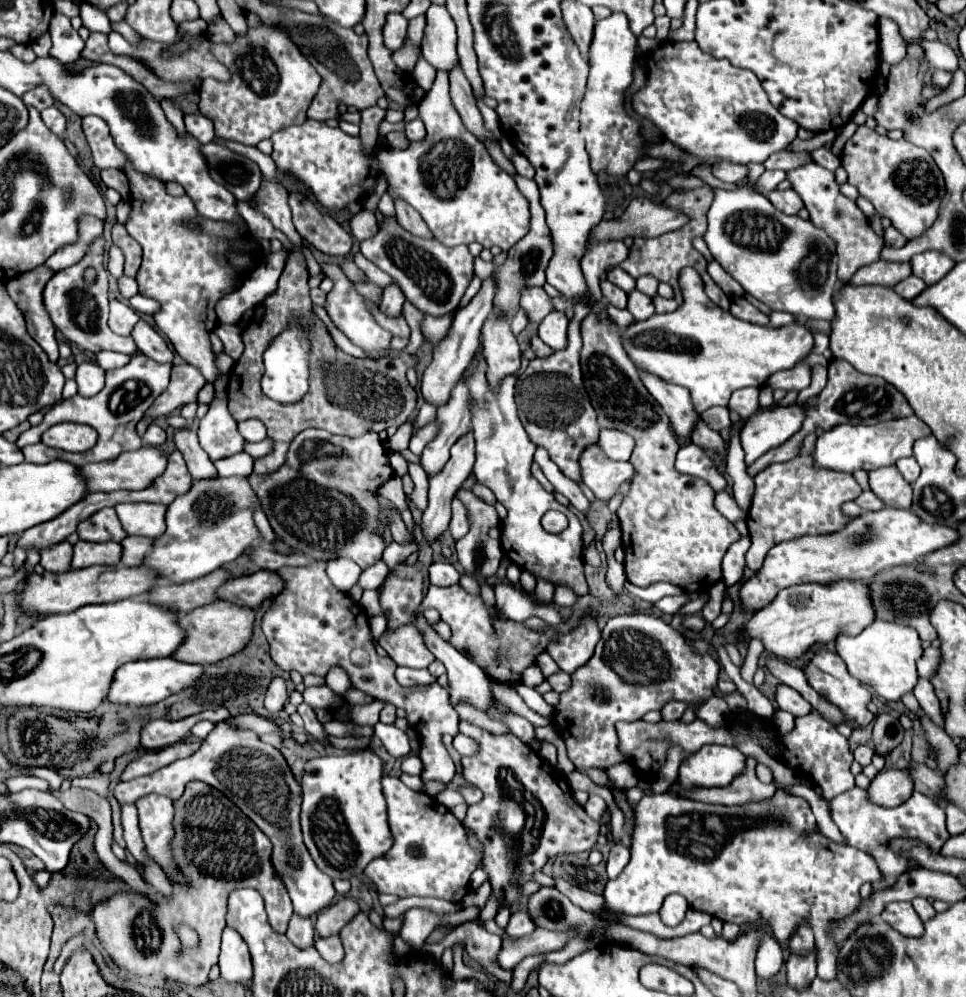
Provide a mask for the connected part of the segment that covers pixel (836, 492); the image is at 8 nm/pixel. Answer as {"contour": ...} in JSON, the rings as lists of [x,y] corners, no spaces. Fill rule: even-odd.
{"contour":[[[796,456],[782,464],[770,464],[754,476],[756,492],[748,512],[748,530],[752,546],[746,554],[748,568],[758,572],[768,550],[784,540],[798,536],[822,536],[840,532],[850,518],[842,512],[842,504],[860,496],[860,486],[848,472],[834,472],[810,464],[810,456]]]}

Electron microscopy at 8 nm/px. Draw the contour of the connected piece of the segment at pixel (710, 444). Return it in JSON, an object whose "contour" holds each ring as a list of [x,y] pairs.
{"contour":[[[702,420],[696,422],[696,426],[692,428],[692,442],[702,446],[702,448],[712,448],[716,450],[720,456],[726,456],[726,450],[724,450],[724,440],[718,432],[714,432],[712,428],[708,428]]]}

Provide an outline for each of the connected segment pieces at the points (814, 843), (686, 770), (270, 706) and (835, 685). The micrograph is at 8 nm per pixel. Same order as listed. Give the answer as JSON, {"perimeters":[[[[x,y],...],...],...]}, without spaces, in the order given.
{"perimeters":[[[[776,790],[776,794],[772,798],[766,800],[758,800],[758,802],[746,802],[740,806],[722,806],[722,804],[702,804],[702,802],[692,802],[692,800],[682,800],[670,794],[650,794],[644,796],[638,802],[638,828],[634,828],[632,834],[632,858],[630,864],[624,868],[624,872],[616,878],[616,880],[608,880],[606,890],[604,890],[604,898],[606,904],[610,904],[610,908],[618,908],[618,912],[624,914],[632,914],[632,916],[640,916],[640,914],[650,914],[650,912],[658,912],[658,908],[662,906],[662,900],[668,894],[682,894],[688,904],[694,910],[706,912],[710,916],[720,918],[722,922],[734,922],[734,924],[756,924],[756,922],[764,922],[766,926],[770,926],[772,936],[784,944],[792,930],[796,930],[800,924],[806,924],[812,928],[814,938],[816,938],[816,948],[818,948],[818,978],[822,980],[836,980],[836,964],[838,964],[838,944],[832,938],[832,922],[842,922],[848,916],[852,916],[858,910],[858,916],[862,916],[862,912],[866,912],[866,904],[860,904],[860,886],[864,882],[874,882],[878,880],[878,866],[874,864],[874,858],[868,856],[866,852],[858,852],[856,848],[850,846],[842,846],[842,844],[832,844],[830,840],[830,848],[828,848],[828,838],[822,834],[816,834],[816,820],[814,814],[808,806],[808,802],[804,798],[786,794],[784,790]]],[[[706,744],[702,746],[694,756],[682,762],[678,780],[680,784],[674,784],[672,790],[678,788],[712,788],[730,784],[738,772],[742,772],[742,766],[746,764],[746,756],[738,752],[732,746],[718,746],[718,744]]],[[[274,678],[274,680],[270,682],[268,692],[266,692],[266,700],[264,700],[266,710],[272,712],[272,714],[278,714],[278,712],[282,712],[286,700],[288,700],[288,692],[286,692],[284,680],[282,680],[282,678]]],[[[820,648],[812,660],[806,664],[804,668],[804,674],[806,674],[806,680],[808,684],[824,698],[828,700],[830,704],[834,704],[846,722],[856,722],[860,728],[866,728],[874,716],[868,712],[868,702],[872,700],[872,694],[870,690],[860,682],[860,680],[854,680],[848,672],[846,672],[846,664],[842,664],[842,658],[836,654],[836,652],[830,652],[828,648]]]]}

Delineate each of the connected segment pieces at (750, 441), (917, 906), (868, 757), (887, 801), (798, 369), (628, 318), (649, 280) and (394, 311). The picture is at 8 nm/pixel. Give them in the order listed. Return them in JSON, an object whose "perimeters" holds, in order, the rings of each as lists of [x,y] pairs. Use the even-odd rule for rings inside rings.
{"perimeters":[[[[794,402],[792,406],[776,406],[774,410],[762,410],[754,420],[746,420],[740,440],[746,452],[746,466],[752,466],[770,448],[780,446],[792,434],[802,428],[806,418],[806,406]]],[[[914,898],[912,904],[914,904],[914,910],[918,912],[918,916],[922,918],[922,922],[928,922],[930,918],[934,918],[936,910],[932,908],[930,900],[926,900],[926,898]]],[[[859,745],[854,751],[853,756],[862,767],[865,767],[872,762],[875,751],[867,745]]],[[[882,770],[876,774],[868,788],[870,800],[886,806],[898,806],[906,802],[914,792],[914,778],[908,770]]],[[[796,364],[790,370],[782,370],[776,372],[774,376],[770,376],[768,386],[772,388],[782,388],[782,390],[796,390],[800,392],[802,388],[808,388],[812,380],[812,366],[810,364]]],[[[608,306],[608,314],[610,314],[610,318],[614,318],[618,328],[626,328],[626,326],[630,326],[630,322],[634,324],[634,316],[628,310],[618,310],[618,308]]],[[[642,276],[642,278],[638,278],[636,288],[638,288],[640,292],[648,294],[650,298],[654,298],[654,296],[656,296],[656,290],[658,290],[658,280],[656,280],[654,276]]],[[[390,284],[384,288],[384,298],[382,298],[380,310],[388,316],[400,316],[404,302],[406,302],[406,296],[398,288],[398,284]]]]}

